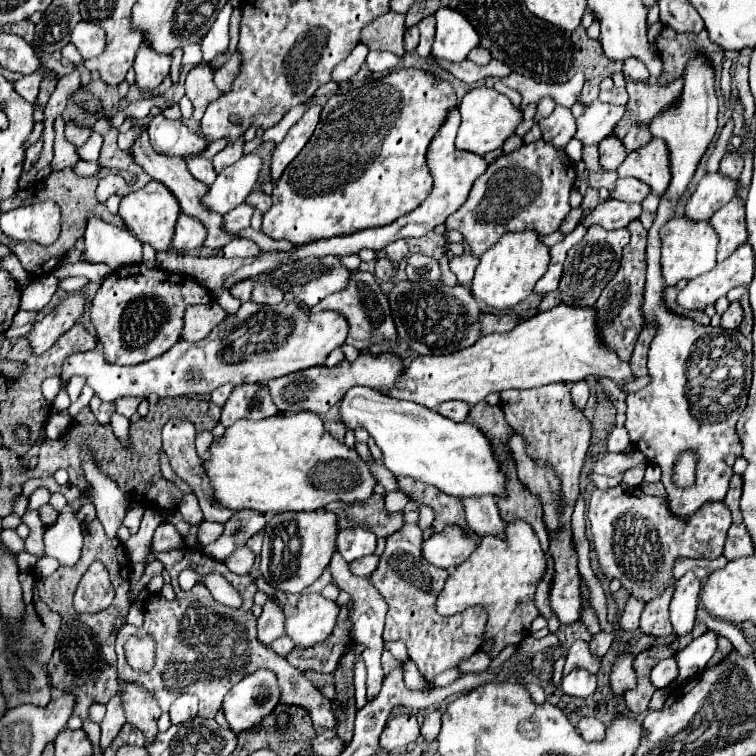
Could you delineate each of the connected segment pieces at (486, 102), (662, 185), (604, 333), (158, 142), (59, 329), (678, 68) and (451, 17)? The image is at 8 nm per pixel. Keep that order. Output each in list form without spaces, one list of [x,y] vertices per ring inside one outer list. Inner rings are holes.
[[[485,86],[469,90],[459,104],[459,112],[461,112],[461,126],[455,144],[459,150],[467,150],[479,156],[485,156],[487,152],[501,148],[503,142],[509,136],[513,136],[517,126],[523,122],[523,112],[519,106],[513,106],[505,94],[499,94],[497,90]]]
[[[651,138],[649,144],[633,150],[617,168],[621,178],[633,176],[651,186],[655,194],[665,192],[669,184],[669,156],[661,138]]]
[[[641,220],[629,222],[631,242],[623,248],[623,260],[615,274],[615,278],[607,284],[597,300],[597,328],[601,338],[615,350],[623,360],[631,358],[635,342],[639,338],[643,316],[641,316],[641,300],[643,300],[643,286],[645,286],[645,248],[647,248],[647,230],[643,228]]]
[[[161,112],[149,120],[147,132],[155,152],[165,156],[185,156],[205,148],[199,134],[191,132],[181,120],[167,120]]]
[[[85,294],[67,296],[53,312],[49,312],[43,320],[39,320],[29,332],[29,342],[33,352],[45,352],[61,334],[65,334],[85,310]]]
[[[663,28],[663,32],[657,38],[657,50],[661,54],[665,68],[665,74],[659,78],[661,84],[667,84],[683,76],[683,68],[689,56],[695,56],[697,52],[705,52],[713,60],[713,66],[717,68],[721,68],[721,60],[723,60],[723,48],[709,40],[706,29],[693,36],[681,36],[681,34],[673,34],[671,28]]]
[[[439,8],[435,12],[435,18],[437,34],[431,50],[431,56],[435,60],[461,62],[471,50],[479,46],[479,34],[459,12],[451,8]]]

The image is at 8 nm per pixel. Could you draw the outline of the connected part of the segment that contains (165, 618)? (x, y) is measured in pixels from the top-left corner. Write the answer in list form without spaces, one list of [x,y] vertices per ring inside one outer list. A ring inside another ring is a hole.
[[[187,548],[173,550],[167,554],[157,554],[157,558],[161,562],[165,562],[165,570],[171,574],[173,590],[177,596],[173,602],[161,602],[163,600],[161,596],[153,596],[147,602],[149,606],[145,608],[145,620],[143,620],[141,630],[131,624],[127,624],[125,630],[119,630],[115,651],[119,656],[117,668],[119,668],[121,680],[147,686],[147,689],[152,690],[155,694],[163,712],[167,712],[169,706],[183,692],[197,694],[201,698],[199,716],[215,718],[215,714],[221,708],[223,696],[247,674],[265,668],[265,670],[273,670],[279,680],[281,704],[287,704],[287,706],[297,704],[297,706],[307,708],[316,732],[321,732],[323,728],[335,731],[335,715],[330,703],[325,702],[327,700],[319,694],[319,690],[303,676],[301,670],[293,668],[283,656],[275,654],[269,646],[265,646],[257,640],[257,618],[253,616],[253,610],[251,610],[253,594],[257,590],[253,576],[233,574],[223,562],[217,562],[205,554],[191,552]],[[185,568],[193,568],[203,574],[209,574],[209,572],[223,574],[231,582],[231,586],[235,586],[235,590],[241,594],[241,600],[243,600],[241,608],[229,608],[229,606],[217,602],[205,586],[195,586],[191,590],[183,590],[179,586],[177,578],[179,578],[179,572]],[[125,632],[139,636],[139,638],[151,636],[155,640],[155,666],[149,672],[139,672],[129,666],[129,662],[125,658],[125,644],[127,644]],[[193,646],[195,646],[195,650],[193,650]]]

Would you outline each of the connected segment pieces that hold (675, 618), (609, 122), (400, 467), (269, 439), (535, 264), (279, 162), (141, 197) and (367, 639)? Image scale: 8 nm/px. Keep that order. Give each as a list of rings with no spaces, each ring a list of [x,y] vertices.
[[[687,572],[677,580],[677,588],[669,606],[669,616],[673,624],[673,632],[677,638],[683,638],[691,634],[697,618],[697,600],[701,592],[701,580],[693,574]]]
[[[593,100],[589,106],[585,106],[585,114],[577,120],[575,138],[581,140],[583,144],[599,144],[613,132],[613,128],[625,114],[627,114],[625,106],[613,106]]]
[[[355,386],[345,394],[339,416],[347,428],[365,428],[369,432],[381,448],[387,468],[395,476],[411,476],[457,498],[505,494],[505,476],[501,476],[497,468],[491,444],[485,434],[469,422],[457,424],[421,404],[397,400],[365,386]]]
[[[295,412],[289,416],[275,414],[257,422],[237,420],[225,430],[221,438],[215,438],[211,442],[209,454],[209,460],[203,460],[205,474],[215,498],[229,510],[253,508],[259,512],[311,512],[323,508],[333,500],[367,500],[375,486],[375,478],[371,476],[369,466],[357,456],[355,450],[349,450],[345,444],[339,444],[329,432],[325,432],[321,418],[313,412]]]
[[[535,230],[509,232],[509,234],[501,236],[501,240],[497,240],[481,256],[481,264],[475,270],[471,290],[487,306],[497,308],[497,310],[505,310],[505,308],[519,304],[521,300],[525,300],[533,292],[535,282],[543,276],[547,266],[549,266],[549,248],[541,242],[541,238]]]
[[[313,104],[303,114],[303,118],[287,132],[283,142],[277,144],[277,148],[273,152],[273,162],[271,162],[271,176],[273,176],[273,180],[277,180],[283,174],[283,170],[287,168],[287,164],[303,150],[303,146],[307,144],[309,136],[313,134],[313,128],[319,122],[319,114],[321,114],[321,106]]]
[[[151,180],[143,188],[123,196],[119,206],[119,216],[125,220],[129,230],[133,230],[141,242],[149,242],[155,250],[167,250],[171,246],[179,214],[181,214],[181,206],[177,206],[175,196],[169,192],[165,184],[157,180]]]
[[[333,554],[331,558],[331,574],[333,574],[333,580],[337,582],[337,586],[349,594],[351,598],[351,612],[349,612],[349,620],[353,622],[353,636],[357,642],[363,642],[365,644],[365,650],[361,654],[363,662],[365,662],[365,668],[367,668],[367,698],[373,700],[373,696],[377,696],[377,692],[381,692],[381,684],[385,680],[385,674],[383,674],[383,668],[381,668],[381,652],[383,652],[383,638],[381,638],[381,632],[383,632],[383,620],[385,620],[385,614],[387,614],[387,604],[385,600],[379,596],[379,592],[367,582],[367,578],[361,578],[361,576],[355,576],[349,572],[349,566],[347,562],[343,560],[341,554]]]

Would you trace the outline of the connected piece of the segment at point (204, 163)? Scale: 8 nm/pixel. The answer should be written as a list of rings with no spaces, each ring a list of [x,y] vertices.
[[[193,158],[191,162],[187,162],[187,168],[189,168],[189,172],[191,172],[197,180],[201,180],[201,182],[205,182],[205,184],[209,184],[209,186],[211,186],[213,180],[217,178],[211,160],[205,160],[205,158]]]

